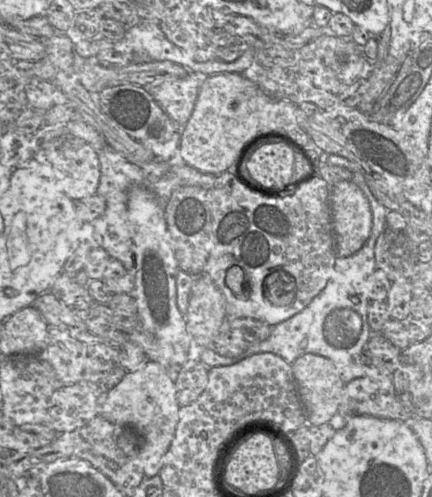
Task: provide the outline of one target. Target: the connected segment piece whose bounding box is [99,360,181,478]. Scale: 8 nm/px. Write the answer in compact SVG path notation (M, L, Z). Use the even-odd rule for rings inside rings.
M148 360L138 371L127 372L114 388L99 395L99 415L117 425L134 429L141 438L141 460L146 478L154 477L161 470L163 457L171 445L179 422L180 407L175 383L168 370L152 360Z

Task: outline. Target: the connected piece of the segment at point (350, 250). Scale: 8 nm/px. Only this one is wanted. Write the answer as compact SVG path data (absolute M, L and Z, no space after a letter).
M342 180L331 186L330 203L336 256L351 256L362 248L370 236L370 203L353 180Z

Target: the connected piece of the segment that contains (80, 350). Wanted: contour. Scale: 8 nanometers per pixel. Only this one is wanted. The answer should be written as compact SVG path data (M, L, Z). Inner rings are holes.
M48 325L46 346L41 357L52 365L61 385L75 384L82 381L87 345L68 331Z

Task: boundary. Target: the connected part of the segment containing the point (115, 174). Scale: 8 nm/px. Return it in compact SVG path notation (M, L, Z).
M108 145L98 152L100 161L100 177L96 190L106 200L104 213L94 222L94 239L104 248L111 258L119 260L128 270L135 286L136 263L135 245L128 219L128 193L133 187L143 187L150 191L163 205L168 201L172 192L182 186L198 186L211 189L214 185L216 175L203 173L184 162L176 159L174 162L154 161L144 165L136 165L128 161Z

